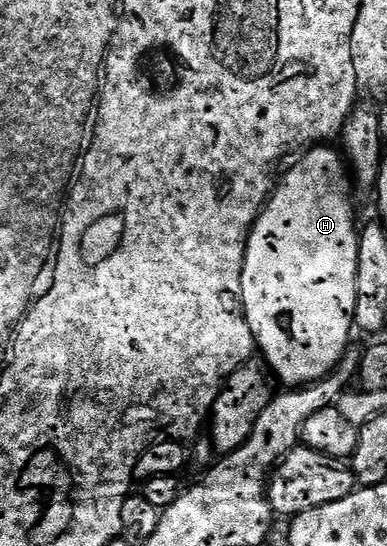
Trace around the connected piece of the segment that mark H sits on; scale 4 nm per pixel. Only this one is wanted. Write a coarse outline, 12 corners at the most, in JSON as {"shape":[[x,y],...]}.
{"shape":[[332,146],[248,235],[244,317],[284,386],[354,333],[354,180]]}

